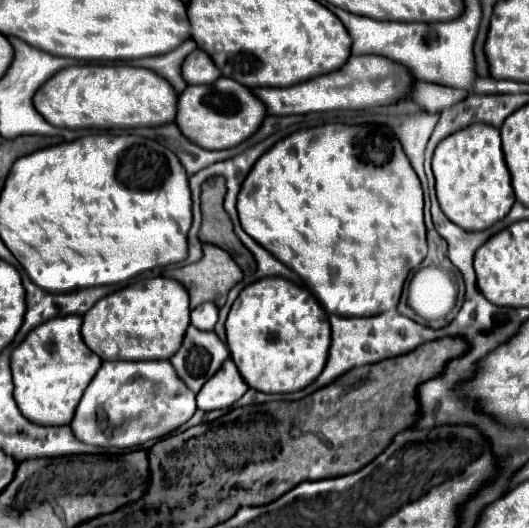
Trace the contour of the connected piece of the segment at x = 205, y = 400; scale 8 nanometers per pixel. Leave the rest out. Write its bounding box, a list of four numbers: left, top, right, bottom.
[197,358,249,410]

